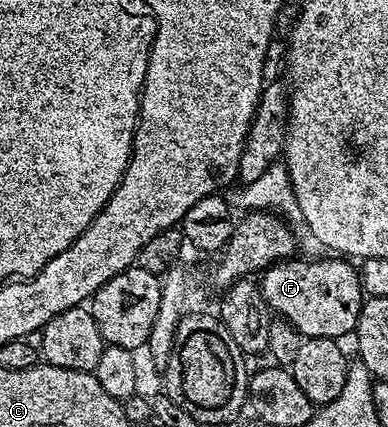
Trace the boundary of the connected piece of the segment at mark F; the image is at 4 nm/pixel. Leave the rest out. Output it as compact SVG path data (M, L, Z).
M341 257L317 259L314 263L304 263L297 258L274 263L272 267L266 267L260 276L259 286L270 312L287 320L307 339L341 341L344 335L352 336L357 330L363 302L358 268Z

